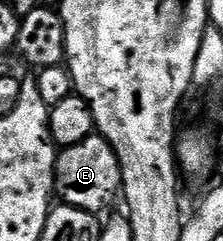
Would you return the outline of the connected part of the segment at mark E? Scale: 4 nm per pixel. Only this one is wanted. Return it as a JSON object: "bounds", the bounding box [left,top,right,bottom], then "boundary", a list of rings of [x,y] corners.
{"bounds":[55,134,122,214],"boundary":[[[99,134],[87,136],[82,142],[63,149],[56,158],[55,195],[61,201],[75,208],[81,208],[93,214],[100,211],[119,197],[122,192],[122,170],[118,154],[110,142]]]}

